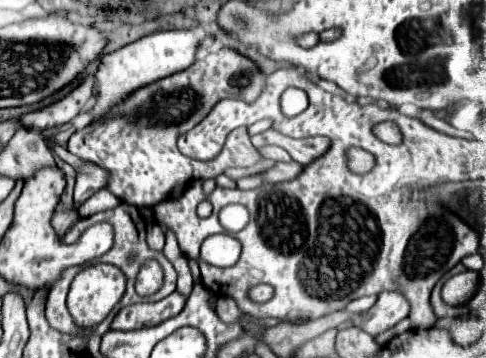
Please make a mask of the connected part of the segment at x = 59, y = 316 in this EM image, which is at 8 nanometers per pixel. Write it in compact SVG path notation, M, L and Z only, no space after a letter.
M88 263L78 267L68 267L66 271L62 271L62 275L54 281L54 285L48 293L46 317L48 317L48 323L54 325L54 329L58 329L58 331L74 333L74 329L76 329L74 323L72 323L72 317L66 309L66 295L68 295L68 289L70 289L70 279L74 279L76 273L86 266L88 266Z

